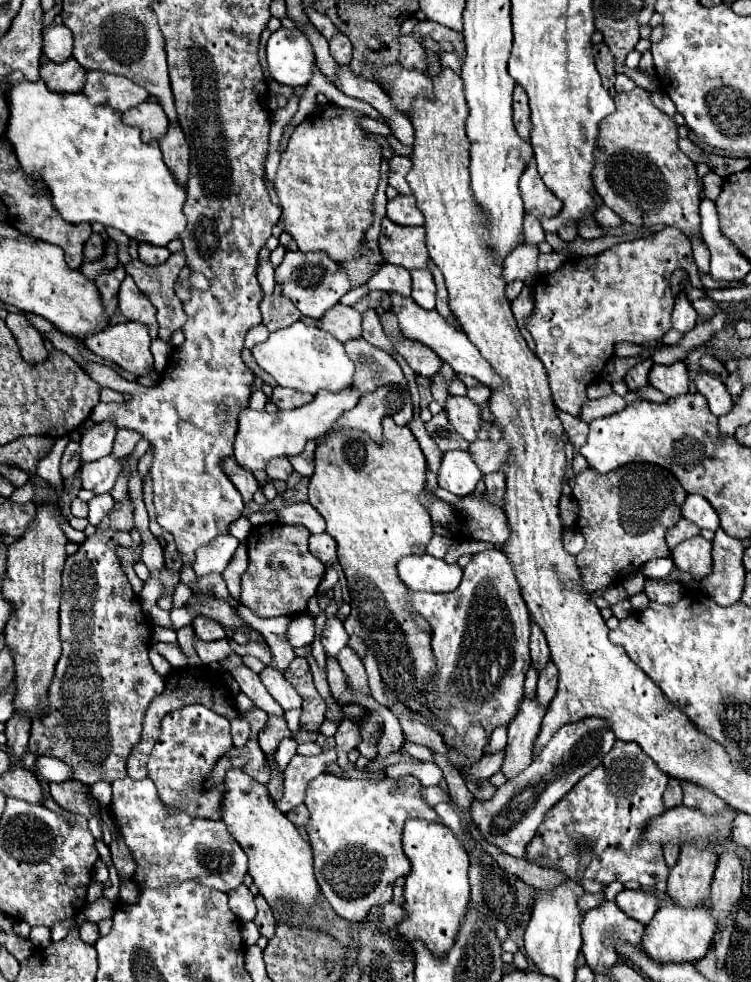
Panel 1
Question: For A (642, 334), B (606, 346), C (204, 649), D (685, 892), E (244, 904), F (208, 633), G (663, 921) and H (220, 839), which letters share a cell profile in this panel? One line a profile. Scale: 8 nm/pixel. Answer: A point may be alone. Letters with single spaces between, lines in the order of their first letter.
A B
C
D
E
F
G
H

